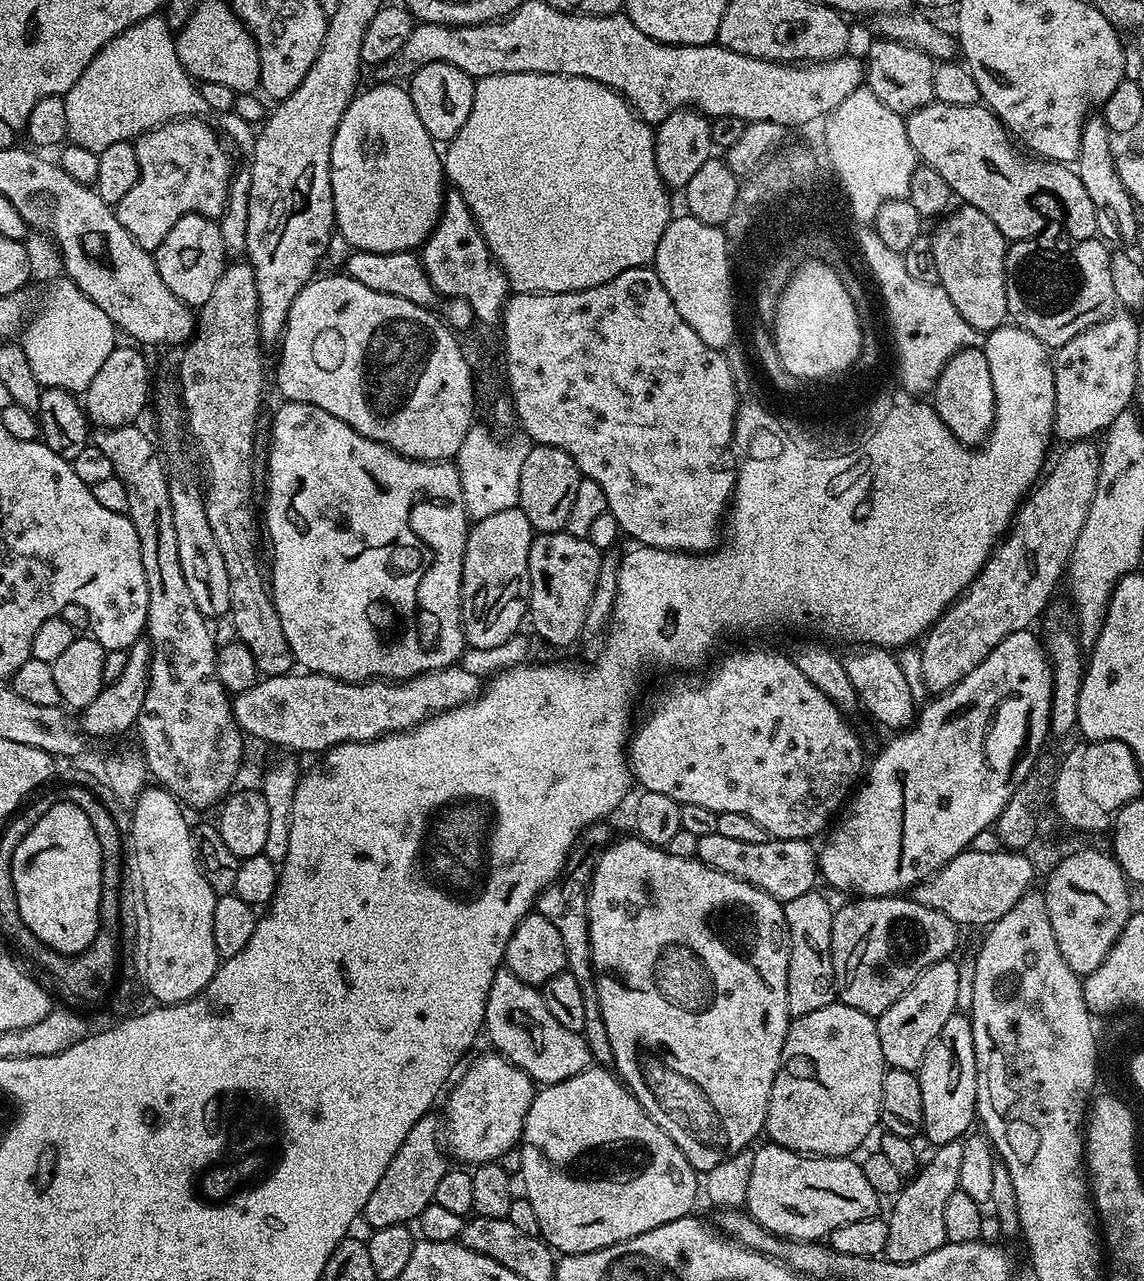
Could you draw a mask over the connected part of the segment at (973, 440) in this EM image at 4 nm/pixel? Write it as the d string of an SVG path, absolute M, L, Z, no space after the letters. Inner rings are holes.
M983 347L964 348L955 352L950 362L946 362L930 400L938 418L946 422L954 438L958 438L963 444L983 444L988 439L988 431L992 428L996 413L994 382L990 382L990 365L986 363Z

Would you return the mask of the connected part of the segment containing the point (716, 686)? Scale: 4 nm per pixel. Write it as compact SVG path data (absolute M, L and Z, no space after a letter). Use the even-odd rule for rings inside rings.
M748 648L745 652L732 652L705 680L692 685L676 684L669 692L664 692L657 698L652 713L641 724L639 721L638 727L630 736L632 775L635 783L645 792L666 794L681 805L689 803L704 806L717 814L721 812L746 814L746 818L754 818L754 822L758 822L758 826L762 826L762 830L766 830L769 837L778 840L811 841L812 836L818 835L824 827L827 829L833 823L834 817L841 811L842 805L849 799L853 789L857 787L866 768L860 736L844 716L847 715L842 709L833 700L826 698L826 694L818 690L818 686L814 686L814 682L810 682L810 678L806 678L802 670L798 670L795 659L791 655L783 656L782 653L771 652L768 648Z

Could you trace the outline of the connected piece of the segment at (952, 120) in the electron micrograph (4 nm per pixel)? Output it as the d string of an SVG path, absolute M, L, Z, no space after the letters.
M939 102L927 104L917 112L908 113L906 134L910 134L910 146L914 146L919 163L938 170L953 193L959 199L961 196L960 200L965 205L982 210L1008 242L1039 237L1039 232L1044 228L1044 216L1035 200L1044 195L1053 196L1064 207L1064 224L1073 241L1090 240L1097 235L1096 207L1094 202L1090 202L1090 194L1086 194L1086 186L1082 186L1082 178L1075 167L1025 154L1009 136L1004 123L983 103L970 106L950 106Z

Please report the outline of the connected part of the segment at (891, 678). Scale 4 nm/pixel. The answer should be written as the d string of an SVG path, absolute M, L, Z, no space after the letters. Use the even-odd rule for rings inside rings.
M866 646L856 651L858 652L846 656L844 661L861 707L864 706L878 723L892 728L891 730L911 727L918 714L918 704L897 657L885 648Z

